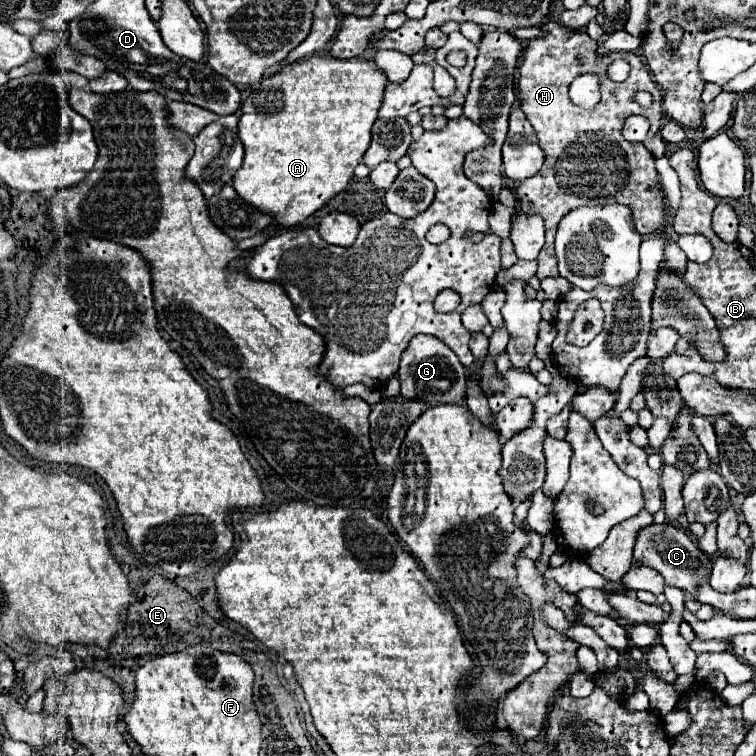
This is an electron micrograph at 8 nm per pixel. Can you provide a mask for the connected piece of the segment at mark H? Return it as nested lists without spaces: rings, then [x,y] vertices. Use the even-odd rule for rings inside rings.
[[[558,21],[544,23],[542,31],[544,35],[530,39],[522,51],[518,99],[538,135],[546,161],[534,177],[524,179],[516,189],[520,209],[542,215],[546,223],[546,243],[538,255],[538,279],[558,275],[554,233],[560,219],[580,205],[622,203],[632,209],[640,235],[666,231],[666,201],[662,189],[658,191],[660,181],[654,169],[654,157],[642,143],[630,143],[622,137],[624,121],[630,115],[644,115],[650,121],[650,135],[656,135],[662,125],[662,95],[648,67],[634,53],[608,53],[598,57],[598,45],[586,31],[566,31]],[[614,59],[626,59],[632,67],[628,79],[622,83],[612,83],[606,77],[606,67]],[[584,73],[598,75],[600,103],[594,109],[576,107],[568,97],[570,83]],[[638,91],[652,93],[654,103],[650,109],[642,109],[634,103],[634,93]]]

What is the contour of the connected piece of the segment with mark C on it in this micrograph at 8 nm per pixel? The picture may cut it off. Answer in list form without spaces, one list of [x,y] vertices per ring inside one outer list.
[[[652,523],[648,527],[642,527],[636,545],[634,545],[634,559],[632,565],[648,565],[656,569],[666,583],[680,587],[688,595],[696,595],[696,583],[710,577],[712,571],[712,559],[704,555],[698,545],[676,525],[672,523]]]

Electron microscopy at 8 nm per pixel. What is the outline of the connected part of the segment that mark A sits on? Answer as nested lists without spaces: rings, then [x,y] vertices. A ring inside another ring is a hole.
[[[310,55],[298,63],[282,65],[276,73],[254,85],[240,109],[242,117],[238,129],[246,157],[244,165],[234,175],[232,187],[236,193],[260,211],[270,213],[282,227],[304,221],[340,193],[370,145],[370,131],[388,83],[384,71],[372,65],[374,63],[360,57],[340,61],[332,55]]]

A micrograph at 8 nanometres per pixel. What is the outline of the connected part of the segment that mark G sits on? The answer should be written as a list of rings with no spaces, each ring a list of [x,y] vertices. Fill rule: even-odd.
[[[418,335],[410,341],[410,347],[404,351],[400,361],[400,385],[402,397],[418,399],[426,405],[440,405],[440,403],[462,403],[466,393],[466,371],[464,365],[458,361],[454,351],[446,347],[432,335]]]

